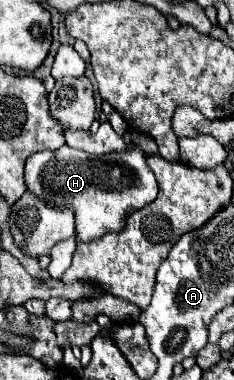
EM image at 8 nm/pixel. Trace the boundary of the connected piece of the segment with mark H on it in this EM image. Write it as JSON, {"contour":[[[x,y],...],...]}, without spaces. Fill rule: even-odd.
{"contour":[[[125,140],[125,144],[127,150],[99,158],[65,144],[55,152],[37,152],[27,160],[27,190],[53,204],[71,204],[75,208],[75,234],[79,244],[97,240],[107,232],[123,230],[129,212],[151,204],[157,196],[157,180],[145,162],[143,150],[131,140]]]}

